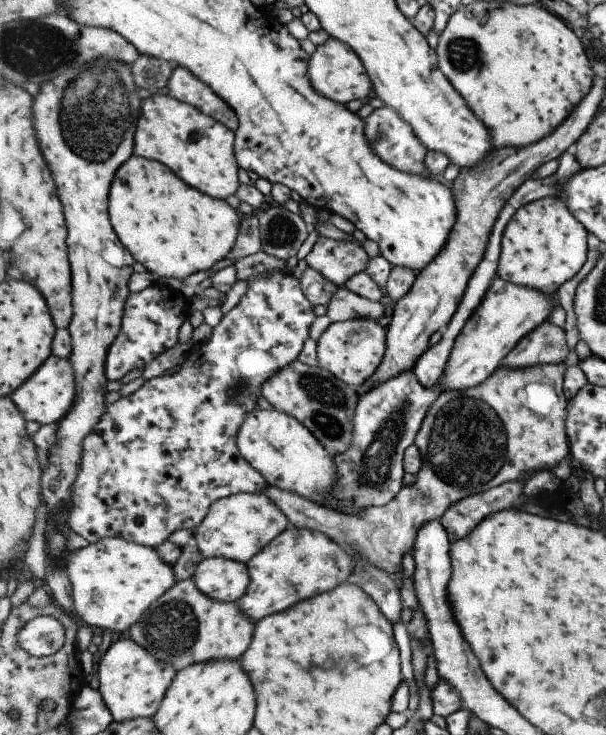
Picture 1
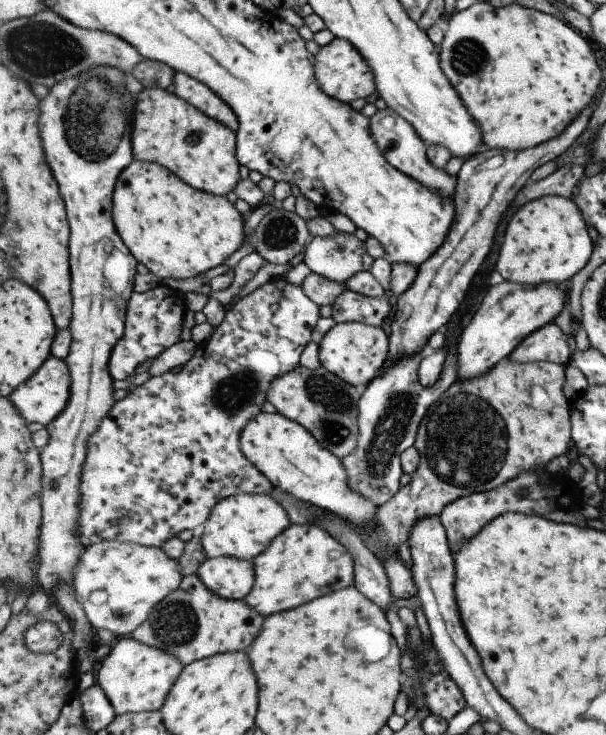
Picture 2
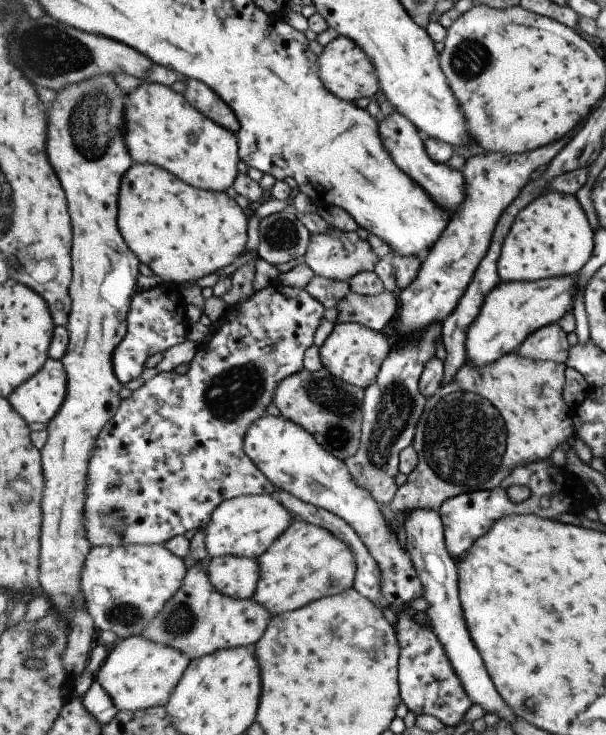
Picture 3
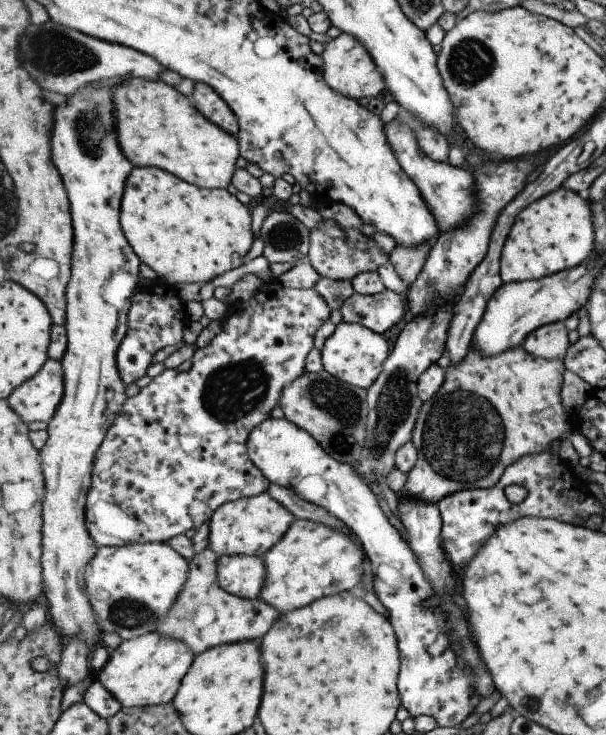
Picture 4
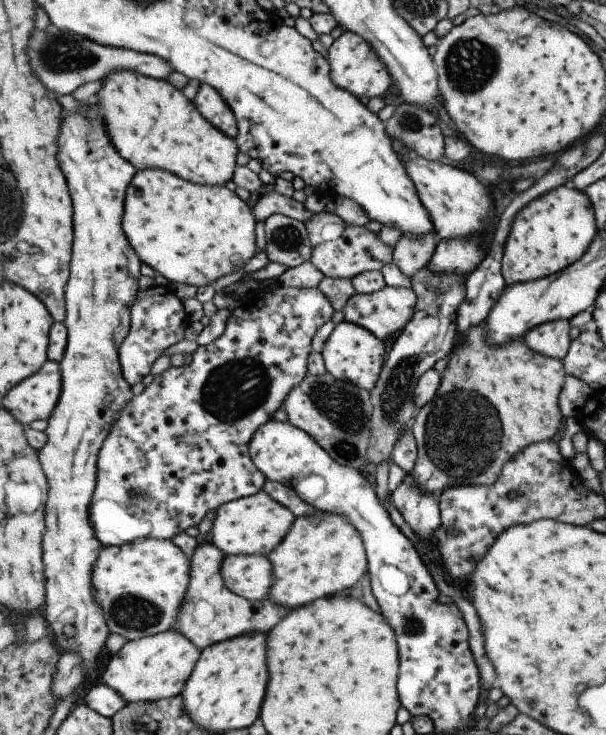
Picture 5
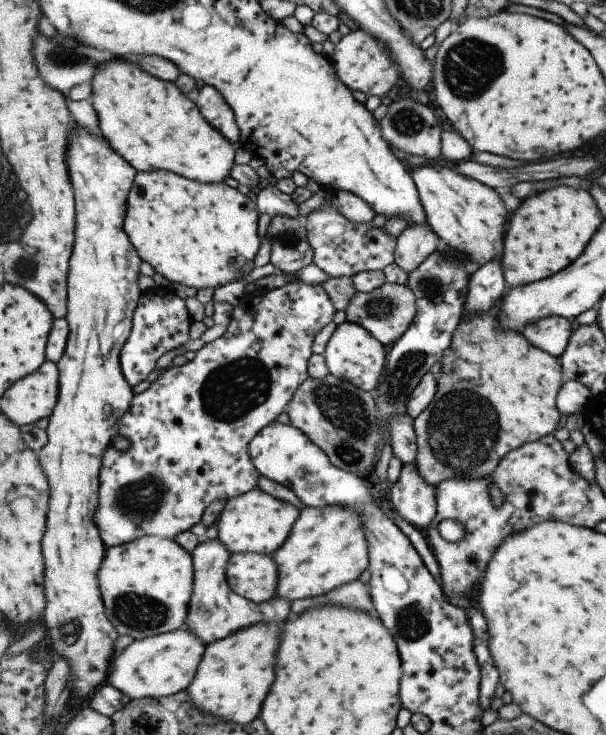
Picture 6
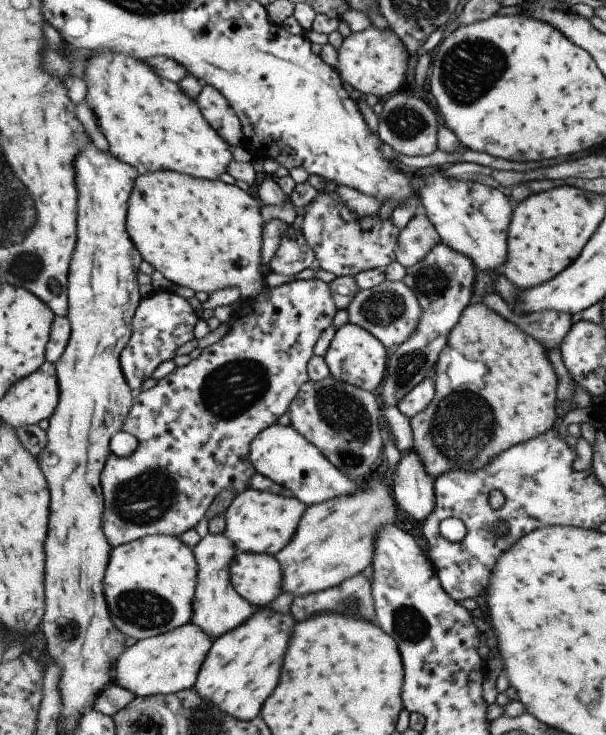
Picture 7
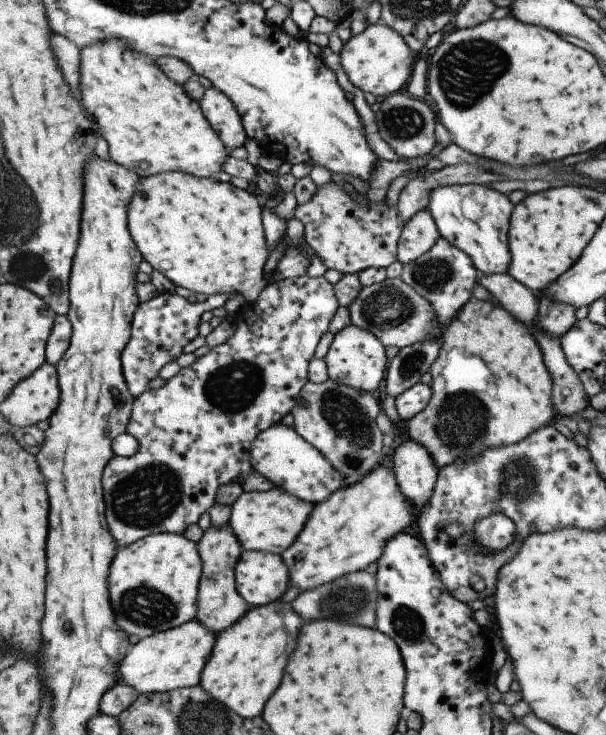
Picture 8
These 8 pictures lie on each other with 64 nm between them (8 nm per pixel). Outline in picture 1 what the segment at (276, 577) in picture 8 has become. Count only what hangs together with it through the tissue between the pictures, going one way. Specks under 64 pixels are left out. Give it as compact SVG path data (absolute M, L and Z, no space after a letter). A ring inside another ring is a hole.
M223 557L204 559L197 565L193 578L205 594L221 602L236 602L251 584L247 563Z

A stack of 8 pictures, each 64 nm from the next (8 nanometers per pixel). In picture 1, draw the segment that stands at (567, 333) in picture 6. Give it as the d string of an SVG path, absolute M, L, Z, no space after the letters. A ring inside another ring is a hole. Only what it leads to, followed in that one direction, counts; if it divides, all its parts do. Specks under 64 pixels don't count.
M546 321L528 337L524 337L516 349L501 362L501 367L523 370L545 364L560 364L571 354L567 346L564 328Z

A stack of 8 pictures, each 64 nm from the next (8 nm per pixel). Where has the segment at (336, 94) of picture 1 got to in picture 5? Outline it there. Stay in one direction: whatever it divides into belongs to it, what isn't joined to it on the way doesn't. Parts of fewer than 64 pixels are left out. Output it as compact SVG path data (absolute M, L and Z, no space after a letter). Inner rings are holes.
M349 30L343 33L328 49L330 64L332 66L332 78L337 84L349 90L356 96L383 96L394 82L388 66L379 58L376 50L359 33Z

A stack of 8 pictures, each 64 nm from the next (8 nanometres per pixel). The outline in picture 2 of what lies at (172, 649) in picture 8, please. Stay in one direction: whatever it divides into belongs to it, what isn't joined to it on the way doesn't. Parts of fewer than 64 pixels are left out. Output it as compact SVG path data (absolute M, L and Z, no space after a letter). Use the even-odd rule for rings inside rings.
M131 636L121 637L112 642L107 656L103 657L98 668L97 684L103 688L115 708L116 716L147 714L155 710L161 711L171 688L185 668L177 656L171 656L165 650L143 644Z

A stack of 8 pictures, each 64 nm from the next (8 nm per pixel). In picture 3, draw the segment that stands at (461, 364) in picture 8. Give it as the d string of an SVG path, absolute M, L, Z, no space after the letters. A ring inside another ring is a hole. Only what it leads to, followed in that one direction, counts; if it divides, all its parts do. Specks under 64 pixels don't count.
M518 352L506 354L504 357L501 357L499 361L492 362L492 364L482 367L476 367L471 363L465 363L452 381L439 387L439 390L437 390L432 397L428 398L428 404L424 408L424 414L420 418L416 428L416 438L413 444L419 455L419 464L417 468L407 476L406 483L400 486L396 497L387 507L391 511L399 514L396 516L405 520L408 514L412 513L412 510L439 509L445 501L459 496L460 494L471 491L496 489L498 486L501 486L501 483L512 473L512 470L515 469L516 466L528 465L535 461L549 459L549 456L555 452L555 448L559 448L563 442L569 442L567 441L569 440L569 436L575 436L576 434L574 420L571 416L572 410L564 399L567 369L568 366L566 363L533 360L532 358L525 358Z

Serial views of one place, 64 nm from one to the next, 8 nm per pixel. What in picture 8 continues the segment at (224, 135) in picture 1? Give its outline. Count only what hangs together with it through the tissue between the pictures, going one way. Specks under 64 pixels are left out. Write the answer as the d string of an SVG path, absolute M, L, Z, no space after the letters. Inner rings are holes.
M112 38L81 49L79 76L81 101L108 143L111 160L135 171L140 177L169 171L210 177L221 172L230 157L230 150L205 116L200 101L191 97L181 83L169 78L156 59L132 49L121 39Z

